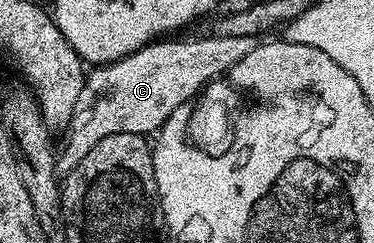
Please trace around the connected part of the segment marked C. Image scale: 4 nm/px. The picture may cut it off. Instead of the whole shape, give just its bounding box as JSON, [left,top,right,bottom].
[57,33,258,172]

